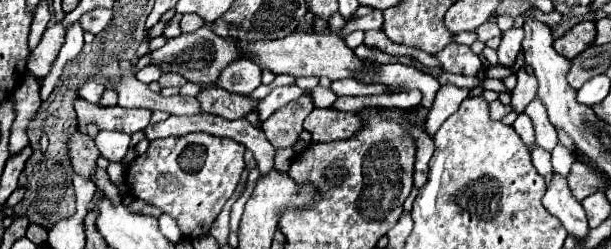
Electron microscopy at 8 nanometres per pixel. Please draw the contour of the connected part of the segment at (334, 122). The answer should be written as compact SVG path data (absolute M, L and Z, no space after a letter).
M316 108L306 116L304 130L312 132L314 142L348 140L364 128L364 120L352 112L340 112L334 108Z

